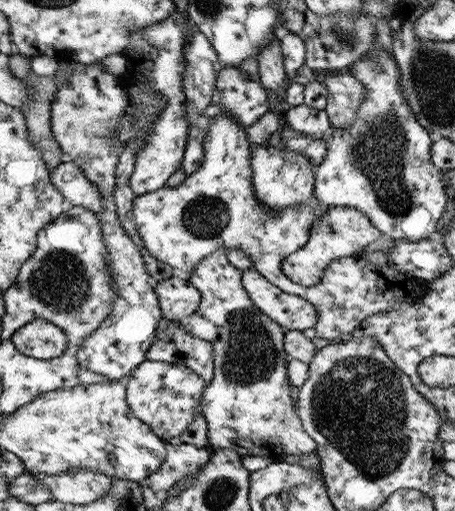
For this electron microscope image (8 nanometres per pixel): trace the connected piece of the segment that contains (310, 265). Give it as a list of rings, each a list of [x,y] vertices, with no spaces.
[[[333,206],[318,221],[311,225],[308,241],[304,247],[291,253],[284,261],[284,272],[290,280],[300,285],[313,286],[324,279],[325,272],[332,267],[334,260],[359,255],[363,247],[376,241],[381,233],[377,226],[362,211],[354,207]]]

